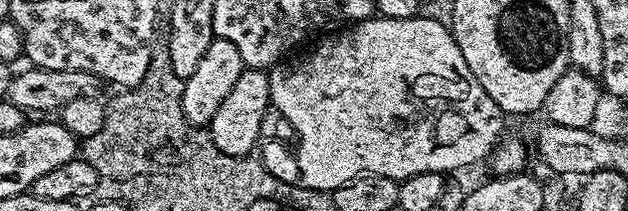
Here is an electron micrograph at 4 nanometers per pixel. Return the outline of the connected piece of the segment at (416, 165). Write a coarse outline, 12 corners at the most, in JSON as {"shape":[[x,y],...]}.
{"shape":[[370,17],[269,71],[331,193],[488,160],[506,134],[446,24]]}

